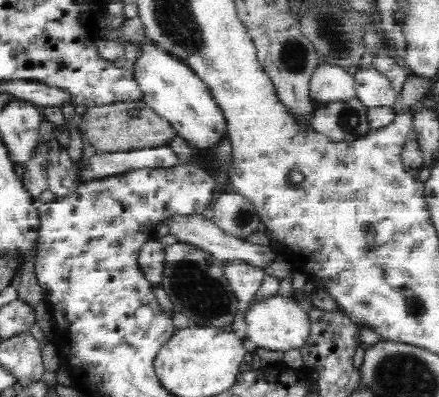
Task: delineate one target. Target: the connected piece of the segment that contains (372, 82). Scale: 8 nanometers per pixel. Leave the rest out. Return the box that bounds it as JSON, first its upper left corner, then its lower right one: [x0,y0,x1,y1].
[354,68,395,108]

